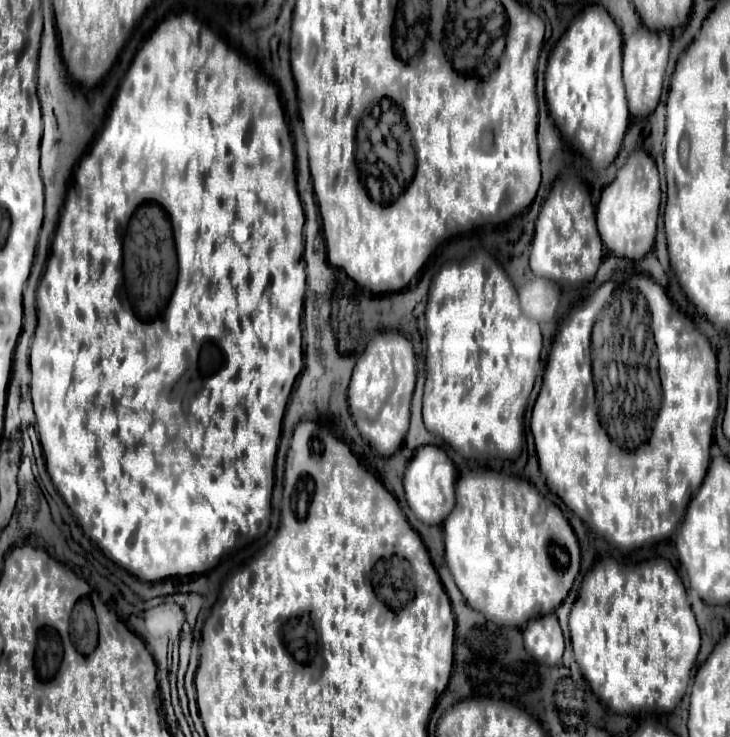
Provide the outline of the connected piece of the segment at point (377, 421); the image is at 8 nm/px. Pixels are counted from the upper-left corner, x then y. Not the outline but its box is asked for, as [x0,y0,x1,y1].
[349,332,415,456]

